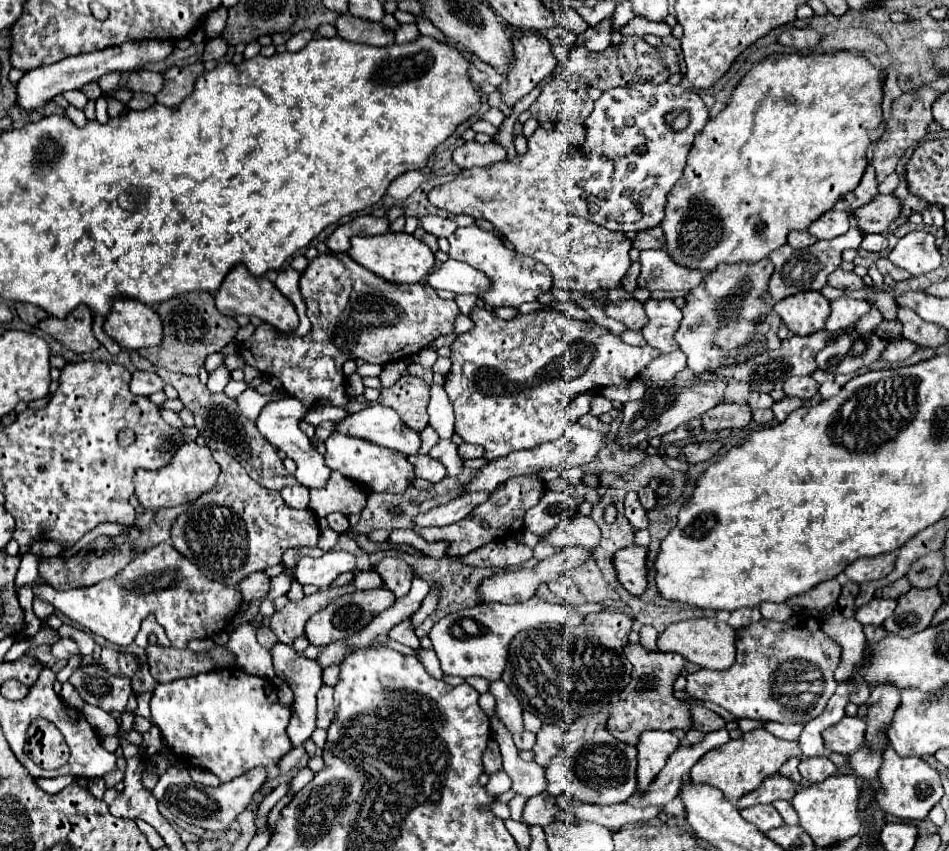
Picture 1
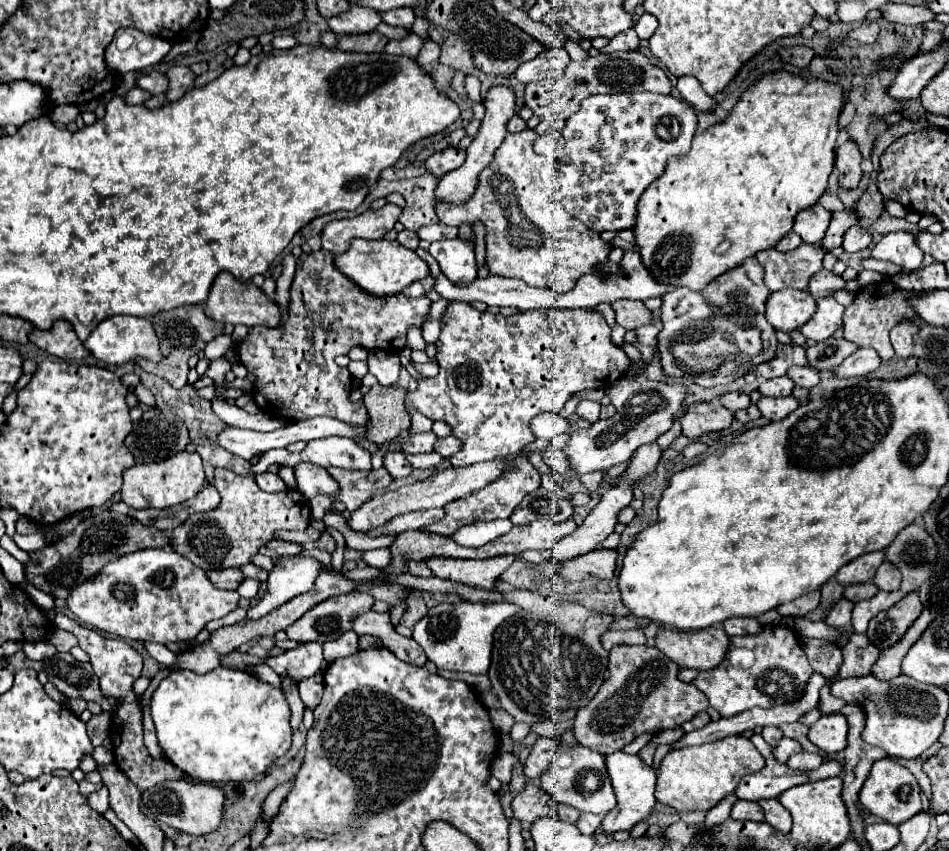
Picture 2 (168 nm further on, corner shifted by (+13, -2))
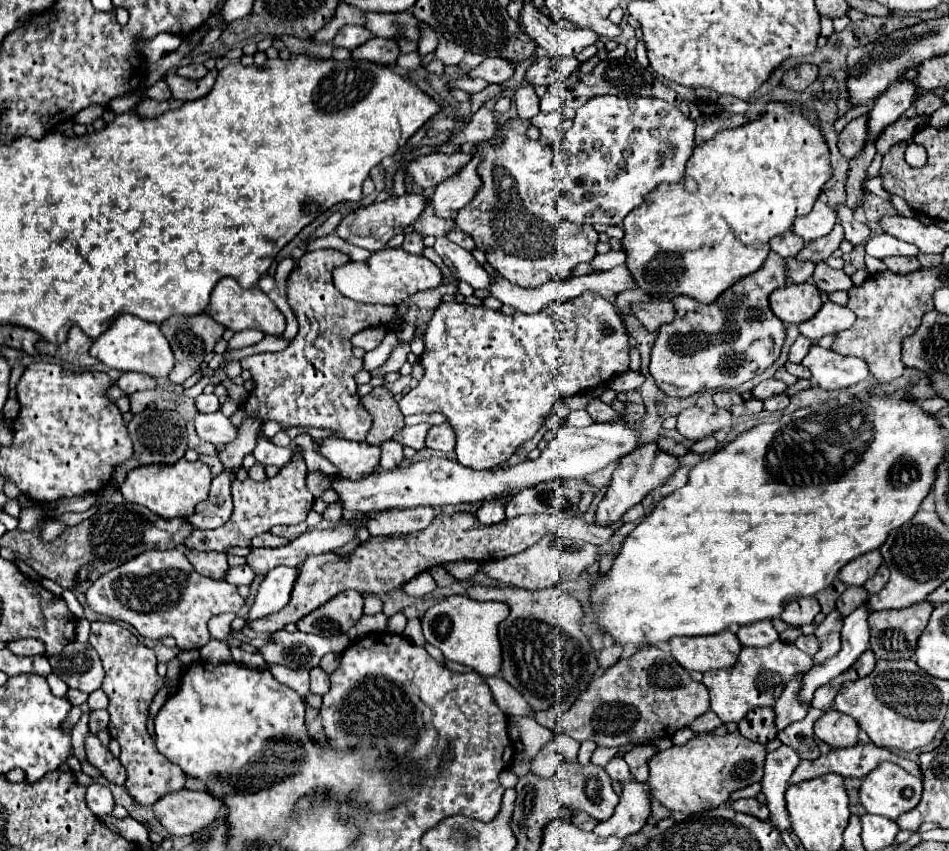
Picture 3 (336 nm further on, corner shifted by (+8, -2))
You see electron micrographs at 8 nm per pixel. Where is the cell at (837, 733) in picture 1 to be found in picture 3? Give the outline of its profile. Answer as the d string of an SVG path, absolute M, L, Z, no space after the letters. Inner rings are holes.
M829 710L815 722L815 736L831 748L849 748L859 744L859 726L847 714Z

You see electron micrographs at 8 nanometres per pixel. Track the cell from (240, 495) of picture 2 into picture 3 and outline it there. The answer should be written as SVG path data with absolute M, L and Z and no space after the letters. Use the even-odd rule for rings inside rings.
M299 446L293 448L291 460L277 472L277 476L255 482L247 478L245 482L233 480L231 492L233 492L233 514L231 518L221 526L213 530L193 530L191 536L185 540L187 550L205 550L205 552L223 552L227 554L233 546L251 546L251 540L259 534L265 534L275 524L299 524L305 522L307 514L313 508L313 496L305 486L305 460L299 454Z

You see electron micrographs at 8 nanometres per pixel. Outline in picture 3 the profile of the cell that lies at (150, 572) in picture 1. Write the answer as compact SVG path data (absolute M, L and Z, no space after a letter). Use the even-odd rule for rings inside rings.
M177 548L139 554L125 566L105 572L87 590L87 606L93 612L113 622L131 624L143 638L161 640L171 636L177 640L179 650L199 650L205 646L211 640L207 632L209 618L223 612L237 614L243 604L245 600L239 596L237 586L197 574L187 556Z

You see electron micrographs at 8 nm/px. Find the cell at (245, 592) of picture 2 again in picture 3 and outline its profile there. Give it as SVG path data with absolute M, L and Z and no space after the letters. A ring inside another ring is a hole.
M237 566L237 568L229 568L229 574L227 574L227 580L235 586L251 586L253 580L255 580L255 572L249 568L249 566Z

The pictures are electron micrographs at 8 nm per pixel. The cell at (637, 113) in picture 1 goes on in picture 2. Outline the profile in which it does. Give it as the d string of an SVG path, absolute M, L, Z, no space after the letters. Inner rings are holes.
M652 92L594 94L582 100L580 110L564 121L566 124L562 131L536 134L526 128L522 132L508 134L504 144L498 148L494 162L482 170L476 194L466 204L436 202L436 214L440 222L448 226L474 226L476 222L486 226L486 268L490 274L520 278L530 286L552 288L558 292L572 290L582 274L596 272L594 266L608 260L610 246L598 232L620 232L632 228L636 222L638 198L664 172L668 158L682 156L690 150L698 128L696 112L688 102L672 94L664 96ZM538 135L541 146L534 146ZM552 202L559 202L568 212L564 208L552 208Z

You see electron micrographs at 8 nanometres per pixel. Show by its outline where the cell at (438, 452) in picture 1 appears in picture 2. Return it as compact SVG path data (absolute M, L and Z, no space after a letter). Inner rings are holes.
M432 430L428 432L420 432L410 436L404 444L402 444L402 452L404 454L422 454L422 452L432 452L434 450L434 442L436 442L436 434Z

